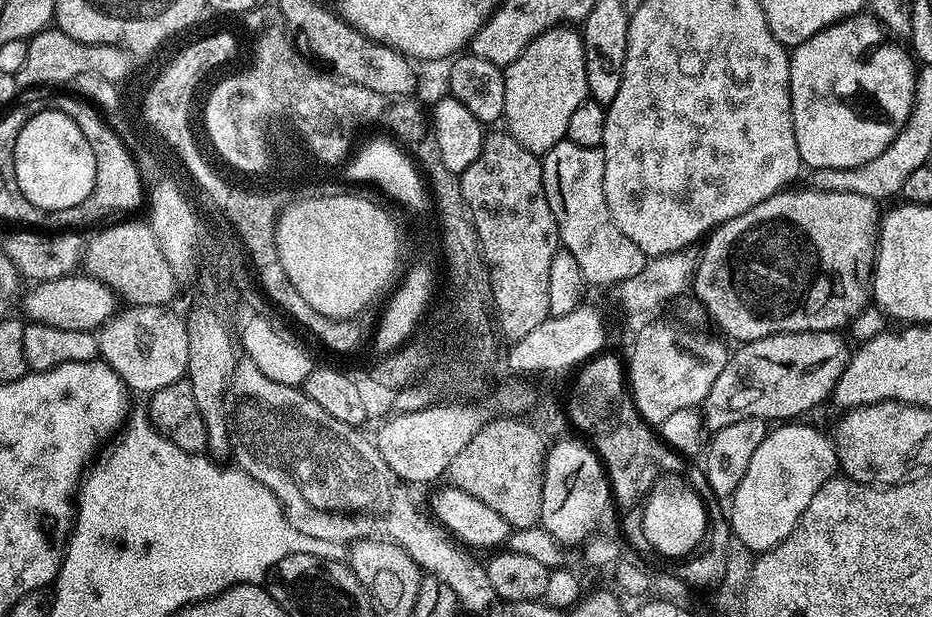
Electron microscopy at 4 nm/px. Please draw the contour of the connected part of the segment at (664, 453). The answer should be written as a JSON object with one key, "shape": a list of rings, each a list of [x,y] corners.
{"shape":[[[624,406],[612,426],[612,432],[605,431],[595,437],[594,451],[608,474],[608,486],[614,504],[633,504],[632,500],[641,502],[642,494],[653,490],[663,472],[669,472],[672,475],[669,477],[676,478],[683,470],[685,457],[676,449],[668,447],[653,425],[640,419],[640,411],[635,406]]]}

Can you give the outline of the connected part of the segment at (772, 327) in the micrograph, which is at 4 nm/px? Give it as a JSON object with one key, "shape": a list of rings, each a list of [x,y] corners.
{"shape":[[[781,190],[774,193],[769,200],[758,202],[746,214],[738,214],[738,218],[730,218],[719,228],[713,228],[710,235],[703,241],[704,253],[701,251],[696,265],[694,281],[694,296],[701,309],[712,315],[712,320],[728,336],[733,336],[736,342],[752,341],[778,335],[782,332],[798,331],[832,331],[851,325],[852,319],[861,312],[870,300],[870,281],[876,259],[876,249],[880,238],[880,222],[882,208],[877,201],[861,194],[838,194],[837,192],[792,192]]]}

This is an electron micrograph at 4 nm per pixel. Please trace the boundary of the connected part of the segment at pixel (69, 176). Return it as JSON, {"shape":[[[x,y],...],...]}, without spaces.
{"shape":[[[52,108],[38,110],[22,126],[14,146],[14,170],[20,192],[45,212],[63,210],[83,202],[94,190],[95,162],[89,143],[66,114]]]}

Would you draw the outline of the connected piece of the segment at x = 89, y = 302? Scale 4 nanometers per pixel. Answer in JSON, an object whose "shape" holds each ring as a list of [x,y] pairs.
{"shape":[[[69,274],[62,278],[42,280],[33,283],[29,288],[32,289],[24,296],[23,315],[33,324],[58,326],[58,330],[95,333],[118,308],[117,297],[112,291],[87,274]]]}

